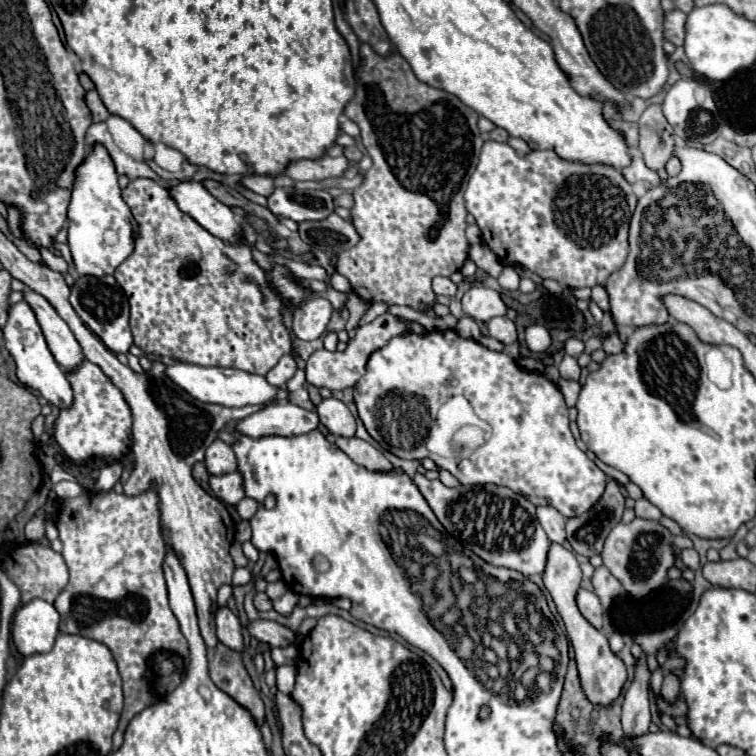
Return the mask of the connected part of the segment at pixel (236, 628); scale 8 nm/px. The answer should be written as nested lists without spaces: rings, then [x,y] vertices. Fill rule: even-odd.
[[[227,607],[219,609],[215,615],[215,623],[217,623],[219,641],[233,651],[243,651],[243,635],[241,635],[241,625],[237,615],[231,613]]]

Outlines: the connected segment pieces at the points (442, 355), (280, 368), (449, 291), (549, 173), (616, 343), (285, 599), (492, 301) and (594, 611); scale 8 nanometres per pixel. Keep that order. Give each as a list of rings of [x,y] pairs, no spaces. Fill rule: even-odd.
[[[449,329],[449,331],[445,331],[445,333],[441,333],[441,331],[433,331],[433,333],[427,333],[427,335],[413,335],[413,333],[411,333],[411,335],[407,335],[407,337],[397,337],[397,339],[391,339],[391,341],[389,341],[389,343],[387,343],[387,345],[385,345],[381,351],[375,351],[375,353],[369,357],[369,363],[367,363],[367,373],[365,373],[365,375],[363,375],[363,377],[357,381],[357,385],[355,385],[355,403],[357,403],[357,411],[359,411],[359,417],[361,417],[363,425],[365,425],[365,429],[369,431],[369,435],[371,435],[371,437],[373,437],[373,439],[375,439],[375,441],[377,441],[377,443],[379,443],[379,445],[385,449],[385,451],[391,451],[393,455],[397,455],[397,457],[401,457],[401,459],[423,459],[423,457],[429,457],[429,459],[433,459],[433,461],[437,463],[437,467],[439,467],[439,469],[447,469],[447,471],[449,471],[449,473],[453,473],[453,475],[455,475],[455,477],[457,477],[457,479],[459,479],[463,485],[479,485],[479,483],[481,483],[481,485],[483,485],[483,483],[505,485],[505,487],[509,487],[511,491],[517,491],[519,495],[523,495],[525,499],[529,499],[529,501],[531,501],[533,505],[537,505],[537,507],[539,507],[539,505],[553,505],[553,507],[555,507],[555,509],[557,509],[561,515],[565,515],[565,517],[569,517],[569,519],[573,519],[573,517],[579,517],[579,515],[583,515],[585,511],[589,511],[589,509],[591,509],[591,507],[593,507],[593,505],[595,505],[595,503],[601,499],[601,495],[603,495],[603,491],[605,491],[607,475],[605,475],[605,473],[603,473],[603,471],[601,471],[601,469],[595,465],[595,461],[591,461],[591,459],[589,459],[589,457],[587,457],[587,455],[585,455],[585,453],[583,453],[583,451],[577,447],[577,443],[575,443],[575,439],[573,439],[573,433],[571,433],[571,429],[569,429],[569,413],[567,413],[569,409],[567,409],[567,405],[565,405],[565,399],[563,399],[563,393],[557,389],[557,385],[555,385],[555,383],[551,383],[551,381],[549,381],[549,379],[547,379],[543,373],[533,373],[533,371],[525,371],[525,369],[521,369],[521,367],[519,367],[519,365],[517,365],[517,363],[515,363],[515,361],[513,361],[509,355],[505,355],[505,353],[491,351],[491,349],[487,349],[485,345],[481,345],[481,343],[479,343],[479,341],[475,341],[475,339],[463,339],[463,337],[459,337],[459,335],[457,335],[453,329]],[[455,395],[463,395],[459,396],[459,422],[450,422],[450,425],[455,426],[456,424],[456,426],[461,426],[465,424],[469,425],[469,423],[475,423],[474,419],[478,418],[477,415],[479,415],[483,421],[487,421],[487,423],[489,423],[489,427],[487,427],[487,429],[489,429],[489,435],[487,435],[487,439],[484,439],[484,432],[477,427],[465,427],[455,434],[453,439],[453,446],[455,448],[461,448],[464,445],[462,447],[462,451],[457,453],[457,457],[459,457],[459,463],[457,463],[457,459],[441,459],[439,455],[433,455],[433,453],[429,453],[429,451],[423,447],[423,435],[425,435],[425,429],[429,429],[429,425],[431,425],[431,421],[433,421],[433,415],[431,415],[431,413],[433,413],[433,411],[435,411],[435,409],[437,409],[437,407],[439,407],[443,401],[447,401],[449,397],[455,397]]]
[[[283,355],[283,357],[279,359],[279,363],[277,363],[265,377],[267,377],[267,381],[269,381],[271,385],[283,387],[283,385],[295,375],[295,371],[297,371],[295,359],[293,359],[291,355]]]
[[[435,277],[433,279],[433,291],[437,295],[447,295],[447,297],[453,297],[457,293],[457,285],[449,279],[449,277]]]
[[[485,141],[479,165],[465,191],[465,203],[481,229],[483,243],[503,265],[525,267],[541,279],[553,279],[565,287],[593,287],[605,285],[607,277],[625,263],[627,229],[637,197],[615,167],[569,163],[555,151],[531,151],[519,157],[507,143]]]
[[[609,335],[609,337],[603,339],[603,349],[609,355],[617,355],[617,353],[621,353],[625,349],[625,345],[623,345],[623,341],[617,335]]]
[[[287,591],[281,599],[275,599],[275,601],[273,601],[273,609],[275,609],[277,613],[281,613],[281,615],[289,615],[289,613],[293,611],[293,607],[297,605],[297,599],[299,599],[297,593]]]
[[[482,285],[472,286],[463,295],[461,305],[469,317],[473,317],[475,321],[481,321],[481,323],[487,323],[489,319],[507,313],[507,305],[503,303],[501,295]]]
[[[579,589],[577,593],[577,607],[581,611],[581,615],[597,629],[603,627],[603,613],[601,613],[601,603],[597,599],[597,595],[593,591],[587,589]]]

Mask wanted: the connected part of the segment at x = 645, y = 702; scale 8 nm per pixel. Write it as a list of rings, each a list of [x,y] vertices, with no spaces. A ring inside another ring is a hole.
[[[645,653],[637,659],[635,665],[635,677],[625,691],[625,701],[623,701],[623,731],[627,735],[641,735],[649,731],[651,725],[651,671],[647,669]]]

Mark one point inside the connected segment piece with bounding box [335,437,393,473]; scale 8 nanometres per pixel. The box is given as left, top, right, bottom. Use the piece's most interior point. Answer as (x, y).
(361, 452)

